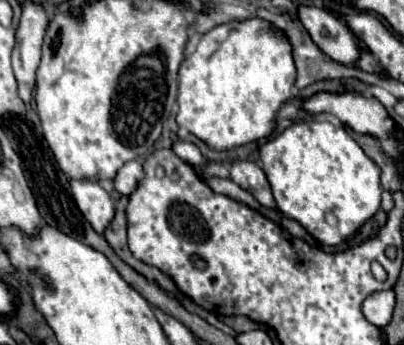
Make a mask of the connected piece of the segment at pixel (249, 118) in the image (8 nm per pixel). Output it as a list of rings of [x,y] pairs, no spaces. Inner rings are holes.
[[[253,17],[217,25],[179,69],[177,123],[213,149],[233,149],[269,137],[275,115],[291,99],[295,85],[293,45],[289,37],[265,19]]]

